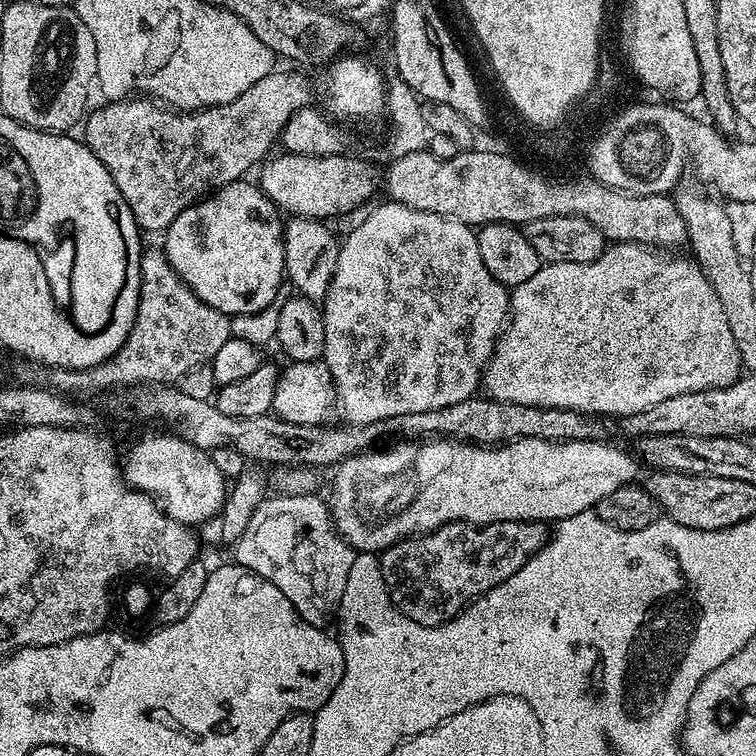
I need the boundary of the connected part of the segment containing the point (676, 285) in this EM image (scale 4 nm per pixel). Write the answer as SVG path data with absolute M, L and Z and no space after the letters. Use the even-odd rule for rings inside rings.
M612 242L599 257L591 261L541 263L540 268L534 274L530 274L530 278L526 278L526 282L511 289L508 298L508 319L500 333L500 339L496 341L488 366L482 373L483 395L518 406L565 408L567 412L593 412L596 416L619 418L650 410L650 406L655 406L657 402L666 402L666 398L674 398L674 394L690 394L698 390L730 386L742 375L740 355L734 346L734 334L730 334L730 322L726 322L722 302L718 302L718 294L714 294L714 286L710 286L710 282L704 277L704 271L695 259L687 259L683 260L680 254L669 254L667 251L643 244Z

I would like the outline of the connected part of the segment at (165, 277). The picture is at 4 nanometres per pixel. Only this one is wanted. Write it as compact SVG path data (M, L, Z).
M159 247L152 248L149 252L147 249L140 258L140 301L138 302L138 310L136 311L136 321L126 338L126 342L122 342L122 346L110 359L93 368L55 369L54 376L56 376L56 384L54 383L54 386L57 391L64 394L76 394L72 392L100 392L99 394L108 394L113 390L131 390L137 386L172 386L181 381L191 370L211 362L218 350L232 337L232 322L229 316L224 312L214 310L214 306L206 306L206 302L202 302L202 298L198 298L194 294L194 290L190 290L190 286L186 286L186 282L182 282L182 278L174 270L174 266L170 266L170 262L166 258L164 251Z

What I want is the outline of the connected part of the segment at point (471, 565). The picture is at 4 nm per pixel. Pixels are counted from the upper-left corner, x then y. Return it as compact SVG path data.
M499 520L493 524L444 524L432 532L410 536L379 553L382 578L394 606L406 618L422 626L438 626L463 612L472 601L486 594L517 570L548 541L549 529L539 520Z

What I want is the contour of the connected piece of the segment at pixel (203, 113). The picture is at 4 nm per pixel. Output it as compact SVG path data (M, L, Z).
M280 70L258 78L234 102L217 108L173 110L152 98L132 99L136 98L114 100L105 103L105 108L93 107L83 121L82 139L110 170L110 178L126 198L136 225L145 233L156 234L163 233L182 210L213 190L247 177L247 172L269 155L272 140L274 144L292 115L313 103L307 78Z

